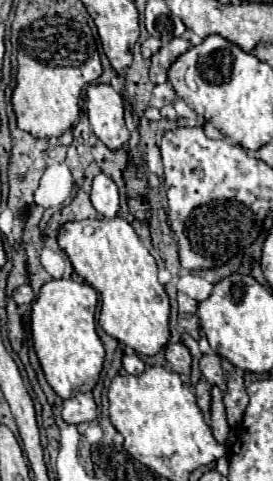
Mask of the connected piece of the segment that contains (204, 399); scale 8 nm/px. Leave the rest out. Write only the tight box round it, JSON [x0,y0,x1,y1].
[195,378,211,422]

